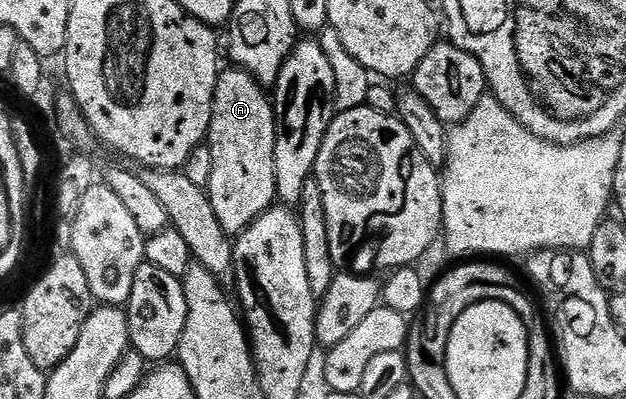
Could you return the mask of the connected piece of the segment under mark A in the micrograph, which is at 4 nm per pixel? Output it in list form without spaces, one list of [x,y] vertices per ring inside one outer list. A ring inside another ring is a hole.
[[[230,66],[230,71],[222,70],[217,77],[217,88],[213,94],[213,112],[209,122],[207,146],[211,149],[211,181],[207,188],[211,209],[219,217],[219,225],[231,237],[246,231],[253,222],[278,202],[275,185],[275,137],[277,136],[277,118],[266,88],[257,82],[257,78],[240,67]]]

